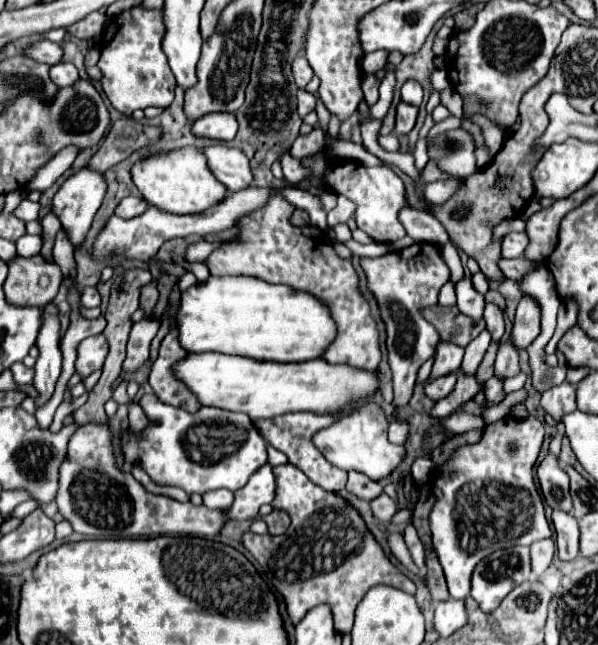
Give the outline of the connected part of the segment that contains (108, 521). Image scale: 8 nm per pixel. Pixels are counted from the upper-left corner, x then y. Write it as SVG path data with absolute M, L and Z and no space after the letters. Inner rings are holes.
M85 424L81 426L73 438L69 440L67 460L61 466L61 486L57 492L57 506L65 520L71 522L73 530L93 538L137 538L137 536L165 536L165 534L191 534L191 536L205 536L217 538L223 526L231 520L255 520L259 516L259 508L263 504L271 504L275 498L275 478L271 472L271 464L265 464L257 474L249 480L249 484L235 492L235 502L225 510L211 510L205 504L195 506L191 502L177 502L167 496L155 496L141 486L131 472L123 472L115 460L113 448L113 434L109 424Z

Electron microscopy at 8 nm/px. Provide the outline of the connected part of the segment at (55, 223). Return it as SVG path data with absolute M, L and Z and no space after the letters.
M49 212L49 214L43 216L41 224L43 224L43 248L41 248L41 254L43 254L45 258L51 258L53 238L55 238L55 234L61 230L61 222L59 222L57 214Z

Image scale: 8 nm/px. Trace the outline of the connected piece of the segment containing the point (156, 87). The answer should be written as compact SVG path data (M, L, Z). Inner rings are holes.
M139 6L121 12L115 24L111 26L111 32L103 32L101 58L97 62L97 66L103 72L103 90L113 108L125 116L131 116L137 108L167 108L173 102L177 80L173 78L173 72L161 50L163 34L165 28L161 10L143 10Z

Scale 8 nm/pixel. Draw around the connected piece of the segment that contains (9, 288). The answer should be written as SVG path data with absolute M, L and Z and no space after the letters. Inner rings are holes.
M41 254L33 258L15 258L9 264L9 276L5 280L5 298L15 306L45 306L57 296L61 284L61 268L55 262L47 262Z

